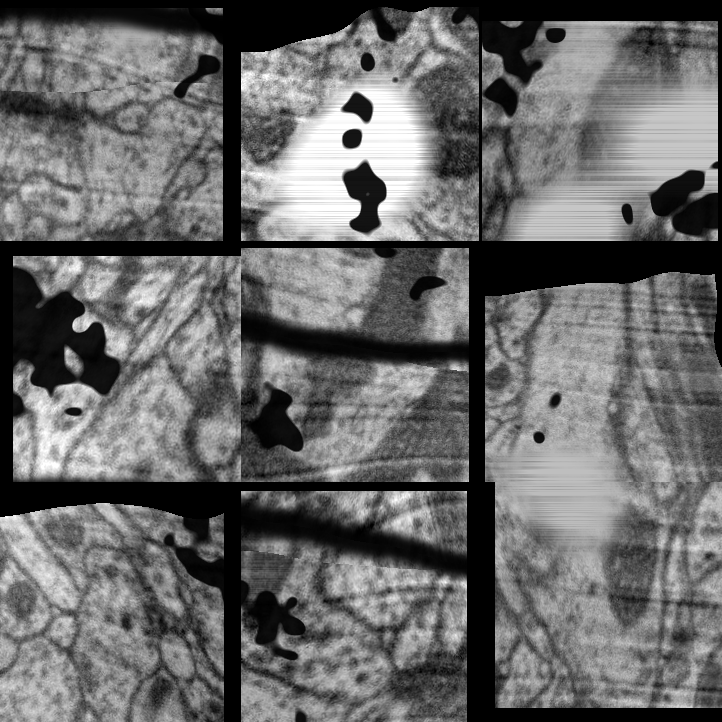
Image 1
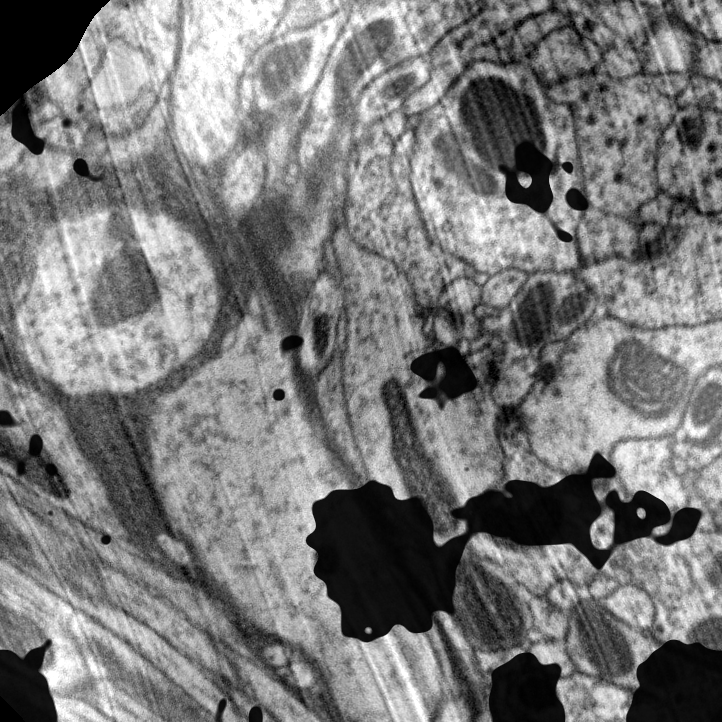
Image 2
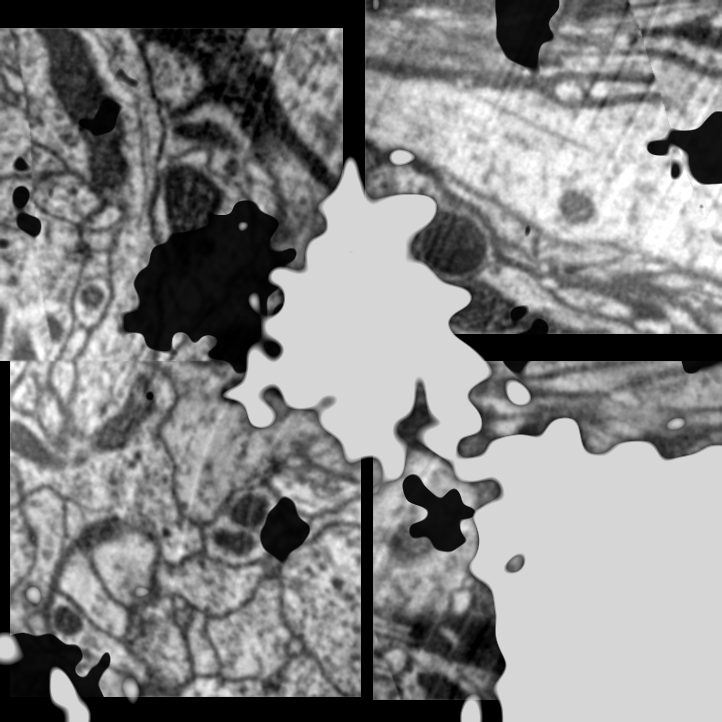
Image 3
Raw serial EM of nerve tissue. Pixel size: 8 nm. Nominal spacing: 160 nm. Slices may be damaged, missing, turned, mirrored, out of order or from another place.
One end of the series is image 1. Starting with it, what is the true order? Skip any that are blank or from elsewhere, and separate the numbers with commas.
1, 3, 2

